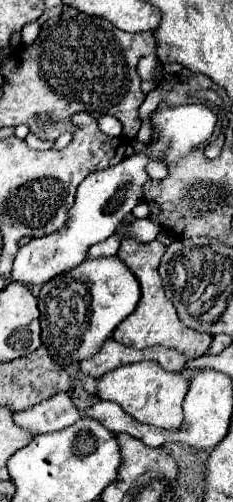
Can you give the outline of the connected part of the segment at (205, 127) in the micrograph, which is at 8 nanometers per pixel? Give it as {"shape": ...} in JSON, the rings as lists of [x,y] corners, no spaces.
{"shape":[[[187,104],[187,106],[175,106],[175,108],[163,108],[151,114],[151,126],[159,130],[161,138],[157,142],[151,142],[147,146],[149,152],[157,152],[157,150],[165,150],[167,158],[165,162],[171,164],[173,160],[177,160],[177,156],[185,156],[193,150],[197,150],[201,144],[205,144],[215,128],[217,116],[203,104]]]}

